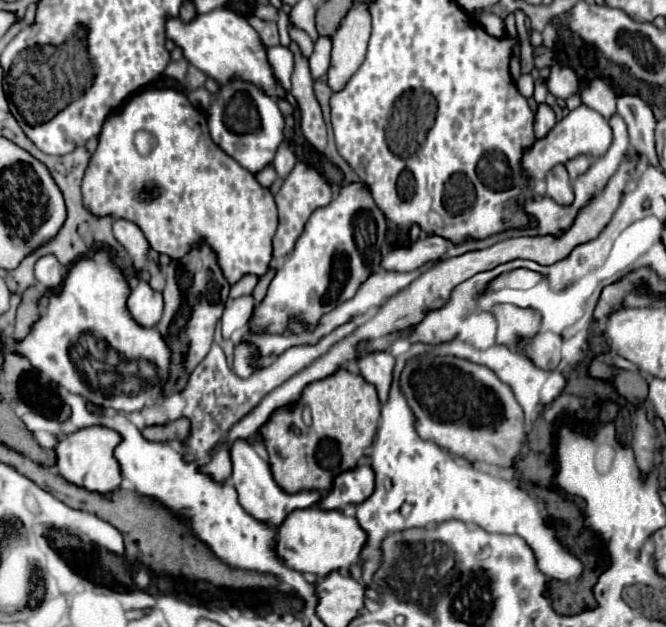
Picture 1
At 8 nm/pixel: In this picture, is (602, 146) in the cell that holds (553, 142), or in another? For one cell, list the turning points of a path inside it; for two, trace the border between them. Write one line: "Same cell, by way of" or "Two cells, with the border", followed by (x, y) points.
Same cell, by way of (555, 143)

